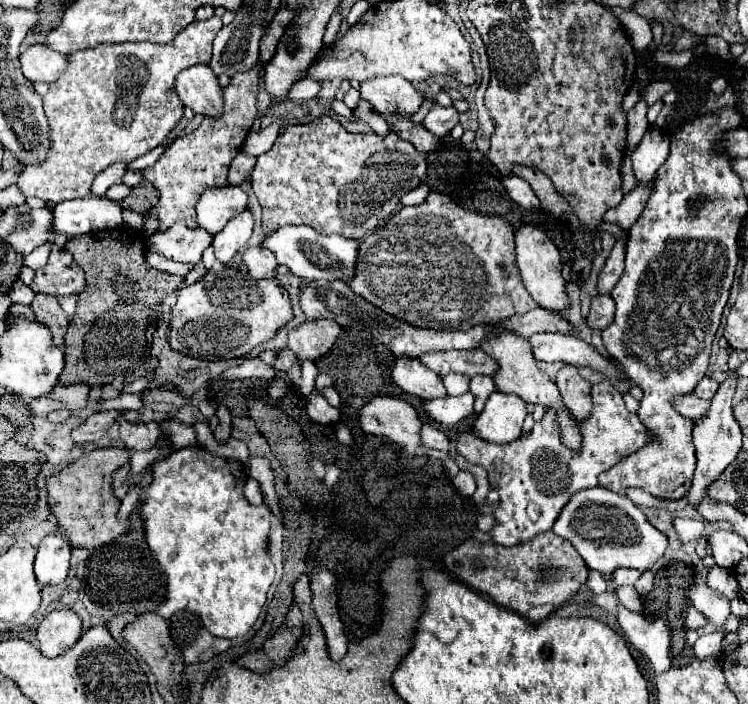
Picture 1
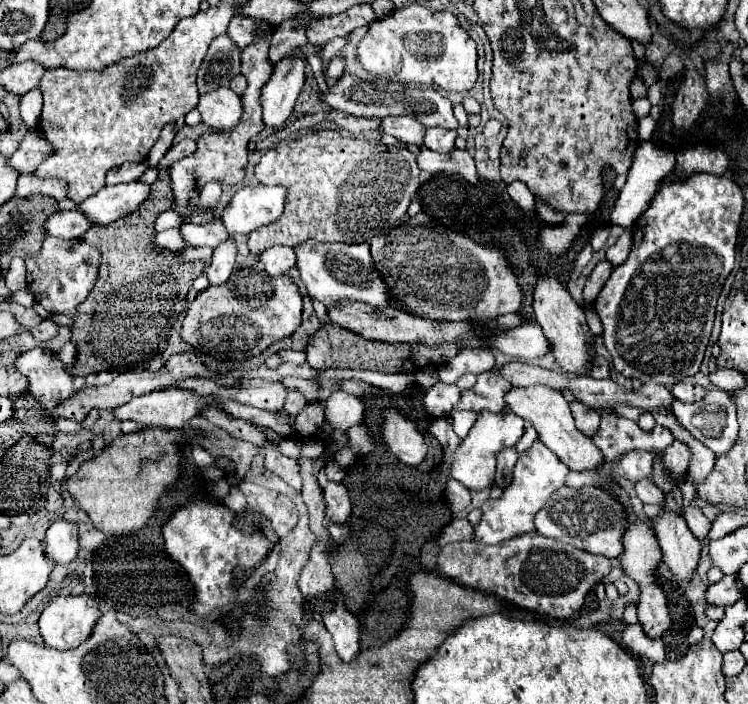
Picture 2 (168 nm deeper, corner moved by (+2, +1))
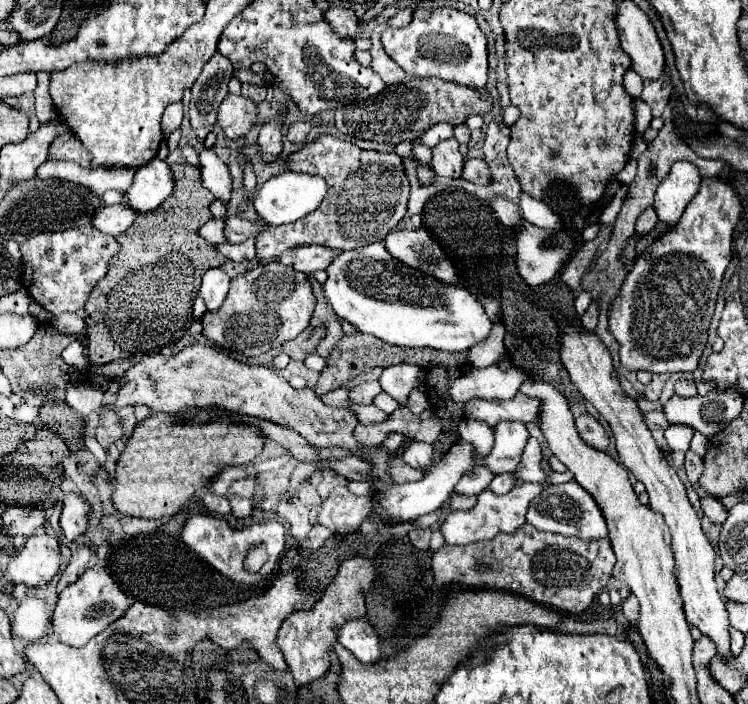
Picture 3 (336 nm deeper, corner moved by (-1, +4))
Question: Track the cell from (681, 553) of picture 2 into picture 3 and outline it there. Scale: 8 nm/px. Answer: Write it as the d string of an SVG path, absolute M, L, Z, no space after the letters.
M566 328L566 334L562 336L562 352L560 352L562 364L566 366L572 382L582 392L582 396L600 412L600 416L610 424L616 440L616 450L620 456L620 462L646 486L646 492L650 496L650 508L660 512L670 526L672 532L672 550L676 558L676 576L680 584L680 594L684 600L684 610L688 624L698 628L704 636L708 636L716 644L716 656L722 660L728 660L732 656L730 652L730 622L726 614L726 604L720 598L714 582L714 548L706 540L702 528L700 528L700 516L692 508L686 488L682 480L676 474L676 468L664 458L662 450L654 442L642 412L634 398L630 398L618 380L618 374L612 366L612 358L606 350L606 346L588 330L580 328Z

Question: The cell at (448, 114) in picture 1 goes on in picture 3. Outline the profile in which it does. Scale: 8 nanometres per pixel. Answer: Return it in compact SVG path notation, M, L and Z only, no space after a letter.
M450 138L440 142L434 150L432 150L432 166L434 172L438 176L446 176L446 178L460 178L462 176L462 168L464 168L464 156L458 152L458 140Z

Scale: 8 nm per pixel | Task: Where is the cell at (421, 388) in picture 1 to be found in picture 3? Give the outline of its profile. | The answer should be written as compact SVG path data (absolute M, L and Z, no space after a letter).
M498 364L486 368L472 368L470 374L460 376L450 386L454 402L468 402L474 398L482 400L512 400L524 382L520 368L500 370Z

